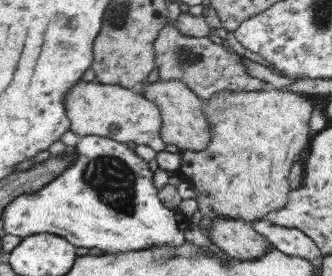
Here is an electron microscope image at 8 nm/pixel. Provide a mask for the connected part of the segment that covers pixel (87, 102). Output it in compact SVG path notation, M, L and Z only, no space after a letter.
M80 80L68 92L66 102L68 117L72 120L70 130L80 137L101 136L120 144L148 146L156 152L164 151L167 145L160 133L164 124L162 112L154 105L154 102L144 97L144 94L137 89Z

